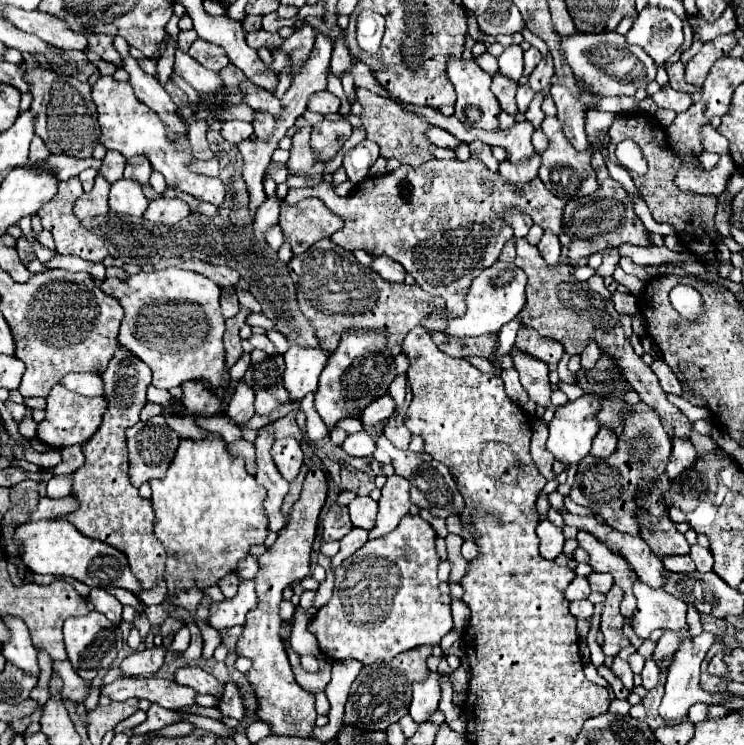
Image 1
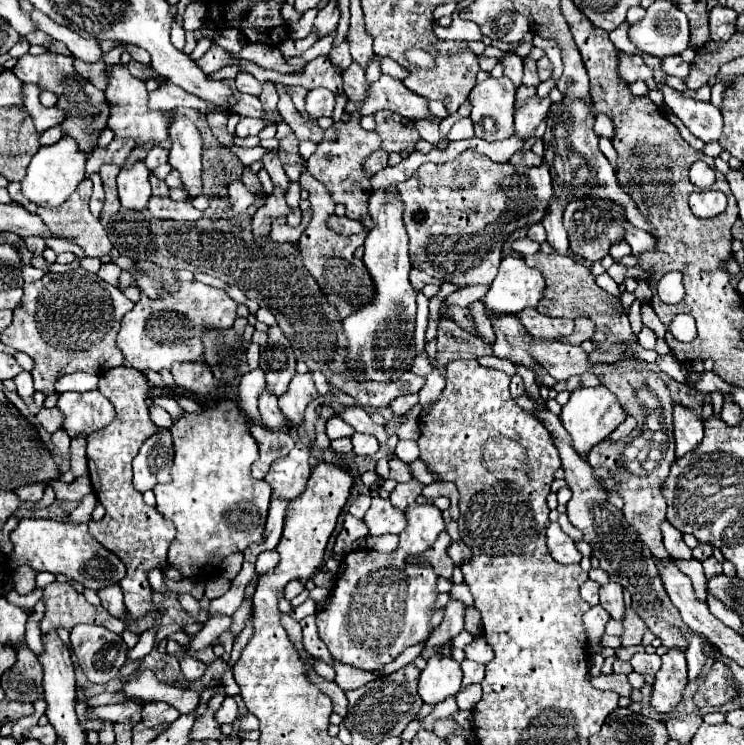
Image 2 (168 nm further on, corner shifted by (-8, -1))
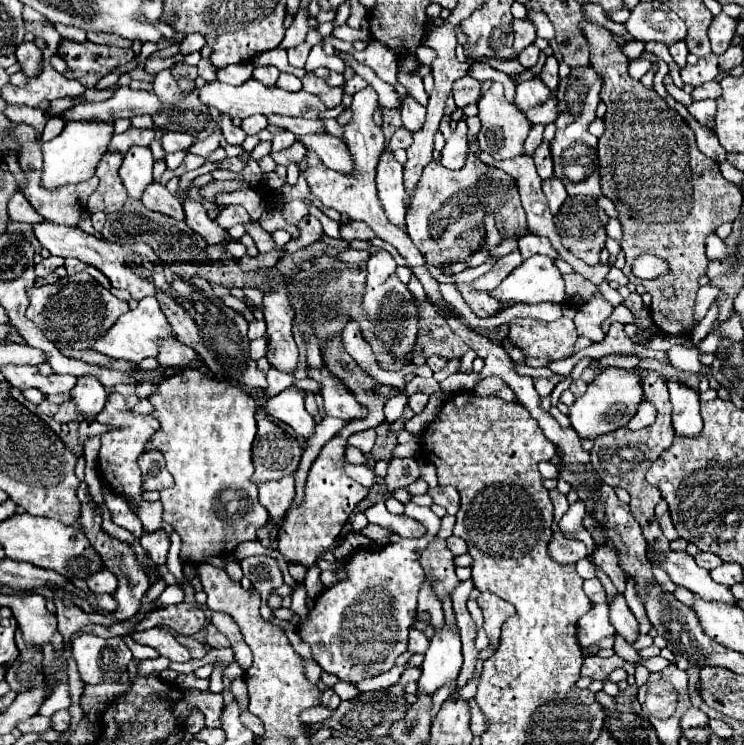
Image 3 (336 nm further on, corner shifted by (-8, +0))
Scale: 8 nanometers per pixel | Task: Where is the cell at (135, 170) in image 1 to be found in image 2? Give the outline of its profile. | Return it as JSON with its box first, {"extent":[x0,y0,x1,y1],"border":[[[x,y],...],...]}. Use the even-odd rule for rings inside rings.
{"extent":[145,139,171,171],"border":[[[167,139],[165,143],[161,143],[161,145],[155,145],[155,147],[147,153],[147,157],[145,157],[145,167],[147,167],[149,171],[153,171],[155,167],[167,163],[169,149],[171,149],[171,141],[169,141],[169,139]]]}

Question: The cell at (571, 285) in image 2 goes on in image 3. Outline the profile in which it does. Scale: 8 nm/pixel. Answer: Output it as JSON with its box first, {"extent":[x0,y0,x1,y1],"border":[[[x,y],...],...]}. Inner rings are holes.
{"extent":[563,272,597,308],"border":[[[577,272],[575,274],[565,274],[563,280],[565,280],[565,288],[567,288],[567,300],[565,300],[565,304],[575,306],[575,308],[579,304],[587,302],[591,298],[591,294],[597,290],[591,282],[583,280],[583,276],[579,276]]]}

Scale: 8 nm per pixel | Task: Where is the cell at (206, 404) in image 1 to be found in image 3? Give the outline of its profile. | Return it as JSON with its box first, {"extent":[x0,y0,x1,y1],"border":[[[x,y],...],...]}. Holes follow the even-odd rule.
{"extent":[157,338,197,368],"border":[[[177,338],[159,340],[157,362],[163,368],[189,368],[197,364],[197,354]]]}

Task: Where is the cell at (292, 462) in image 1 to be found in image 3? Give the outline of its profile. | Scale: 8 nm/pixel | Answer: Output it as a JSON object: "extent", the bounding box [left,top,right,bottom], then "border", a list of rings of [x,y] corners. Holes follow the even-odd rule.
{"extent":[259,476,295,522],"border":[[[285,476],[281,480],[259,484],[259,504],[269,512],[269,516],[279,522],[287,508],[291,506],[295,496],[295,480],[293,476]]]}

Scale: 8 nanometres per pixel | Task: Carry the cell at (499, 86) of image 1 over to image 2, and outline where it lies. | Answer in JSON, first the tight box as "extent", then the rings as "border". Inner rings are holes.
{"extent":[503,53,523,89],"border":[[[507,53],[505,57],[503,57],[503,65],[505,65],[505,75],[513,81],[513,85],[519,89],[523,83],[521,83],[521,79],[523,79],[523,59],[521,57],[517,57],[517,55],[513,55],[513,53]]]}

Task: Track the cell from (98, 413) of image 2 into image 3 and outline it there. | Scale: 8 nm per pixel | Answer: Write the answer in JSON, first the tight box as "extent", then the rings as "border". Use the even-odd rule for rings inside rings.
{"extent":[71,376,107,416],"border":[[[81,376],[71,390],[71,400],[83,416],[97,416],[105,408],[107,390],[95,376]]]}

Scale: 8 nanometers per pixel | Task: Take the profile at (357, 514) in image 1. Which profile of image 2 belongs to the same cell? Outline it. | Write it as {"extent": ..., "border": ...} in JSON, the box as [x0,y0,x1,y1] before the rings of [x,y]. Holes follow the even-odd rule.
{"extent":[363,497,407,535],"border":[[[373,497],[371,507],[365,513],[363,521],[369,527],[369,535],[387,535],[387,533],[399,535],[407,525],[405,513],[395,509],[389,499],[381,497]]]}

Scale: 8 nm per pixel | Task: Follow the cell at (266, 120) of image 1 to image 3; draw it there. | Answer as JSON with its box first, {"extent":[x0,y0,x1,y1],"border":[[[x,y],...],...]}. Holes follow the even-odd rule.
{"extent":[253,66,279,86],"border":[[[257,66],[253,72],[253,78],[267,86],[275,86],[275,82],[279,78],[279,70],[275,66]]]}

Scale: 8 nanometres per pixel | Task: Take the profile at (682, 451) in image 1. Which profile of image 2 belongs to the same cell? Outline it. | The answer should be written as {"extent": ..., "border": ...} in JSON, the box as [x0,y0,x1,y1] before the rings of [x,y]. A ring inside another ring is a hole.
{"extent":[673,405,703,459],"border":[[[683,405],[673,407],[673,429],[677,443],[677,459],[699,447],[703,439],[703,421]]]}

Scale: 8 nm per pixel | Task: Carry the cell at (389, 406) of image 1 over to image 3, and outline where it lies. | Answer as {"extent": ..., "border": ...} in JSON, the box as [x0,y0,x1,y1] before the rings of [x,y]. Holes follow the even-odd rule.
{"extent":[409,394,429,414],"border":[[[413,394],[413,396],[409,396],[409,408],[415,414],[421,414],[423,408],[427,406],[427,402],[429,402],[429,396],[427,394]]]}

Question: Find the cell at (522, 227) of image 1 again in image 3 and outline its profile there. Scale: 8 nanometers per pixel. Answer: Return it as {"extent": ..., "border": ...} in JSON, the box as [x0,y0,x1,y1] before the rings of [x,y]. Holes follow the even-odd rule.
{"extent":[519,234,559,260],"border":[[[529,234],[529,236],[519,238],[519,250],[521,250],[521,254],[523,254],[525,258],[531,258],[533,254],[545,254],[545,256],[549,256],[549,258],[553,258],[553,260],[559,258],[557,250],[551,246],[549,238],[545,238],[545,236]]]}

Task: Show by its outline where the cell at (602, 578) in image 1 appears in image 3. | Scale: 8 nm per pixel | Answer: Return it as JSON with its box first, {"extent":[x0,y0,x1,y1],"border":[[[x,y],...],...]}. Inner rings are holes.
{"extent":[611,594,639,644],"border":[[[617,594],[615,602],[611,604],[611,624],[625,638],[627,644],[633,644],[639,638],[639,622],[631,614],[631,610],[621,594]]]}

